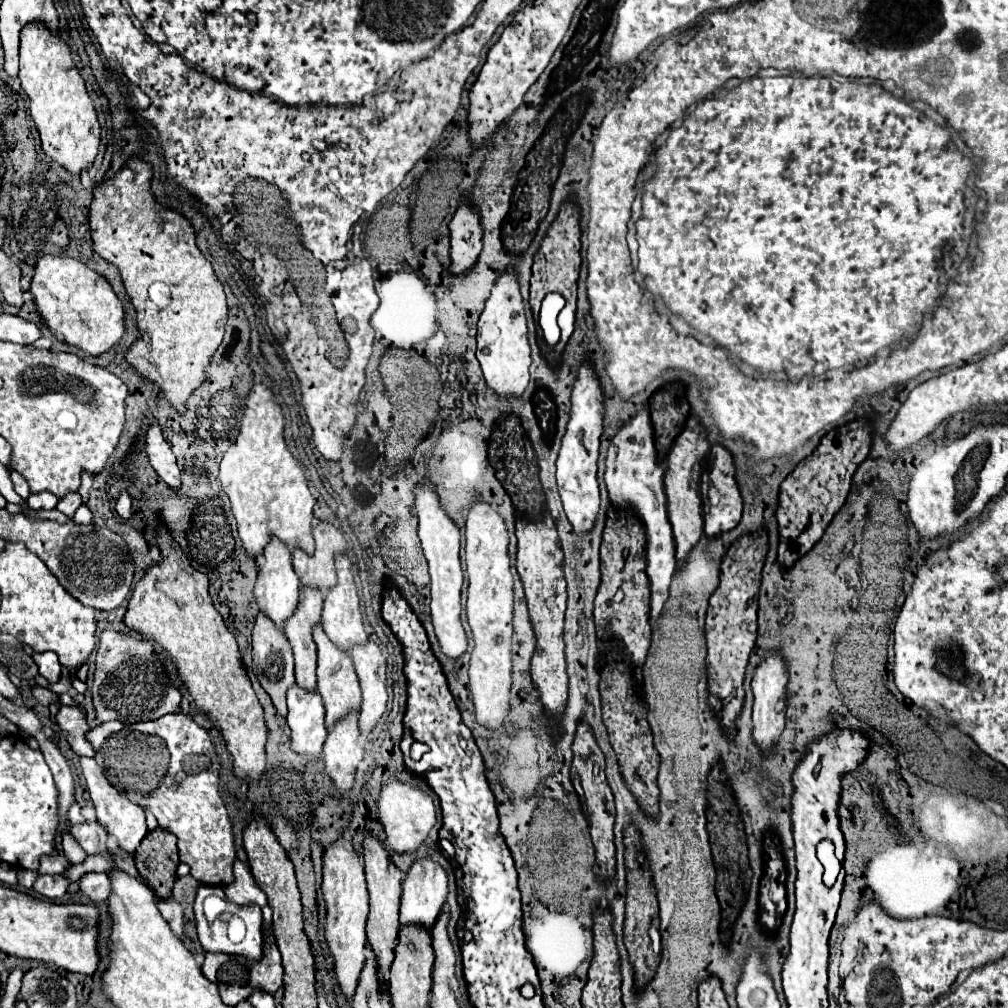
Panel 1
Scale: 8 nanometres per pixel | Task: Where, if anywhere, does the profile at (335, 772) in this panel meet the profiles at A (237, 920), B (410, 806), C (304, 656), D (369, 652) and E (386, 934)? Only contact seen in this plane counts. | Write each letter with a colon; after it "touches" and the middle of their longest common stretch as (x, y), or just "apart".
A: apart
B: apart
C: apart
D: touches (358, 726)
E: apart

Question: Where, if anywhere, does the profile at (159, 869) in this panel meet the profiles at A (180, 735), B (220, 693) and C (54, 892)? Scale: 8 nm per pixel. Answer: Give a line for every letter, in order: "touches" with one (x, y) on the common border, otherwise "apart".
A: touches (175, 838)
B: apart
C: apart

